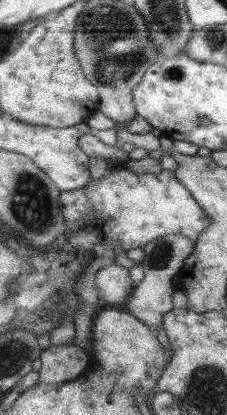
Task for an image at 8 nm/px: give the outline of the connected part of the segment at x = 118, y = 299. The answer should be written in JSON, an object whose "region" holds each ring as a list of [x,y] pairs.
{"region":[[[116,263],[102,267],[95,274],[95,282],[102,304],[106,307],[124,304],[135,287],[135,283],[130,279],[129,270]]]}

